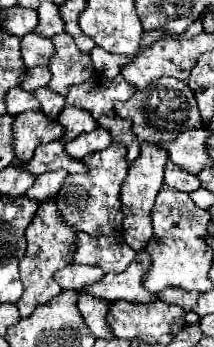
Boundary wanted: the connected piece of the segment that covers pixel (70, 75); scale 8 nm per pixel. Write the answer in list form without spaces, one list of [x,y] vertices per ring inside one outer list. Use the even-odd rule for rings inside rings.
[[[60,33],[52,37],[52,43],[56,47],[56,55],[48,65],[52,71],[52,81],[48,83],[48,87],[58,95],[66,97],[68,87],[84,83],[86,79],[94,77],[96,71],[90,53],[80,51],[68,33]]]

